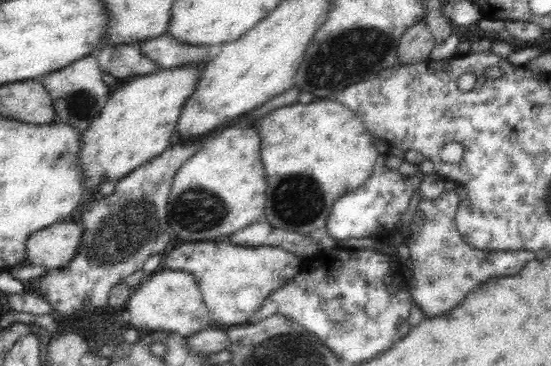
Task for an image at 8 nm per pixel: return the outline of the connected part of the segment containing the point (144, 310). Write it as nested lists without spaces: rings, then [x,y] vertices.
[[[156,270],[133,288],[127,309],[131,314],[129,326],[142,331],[166,331],[188,336],[208,329],[212,321],[209,308],[203,301],[198,283],[186,271]]]

